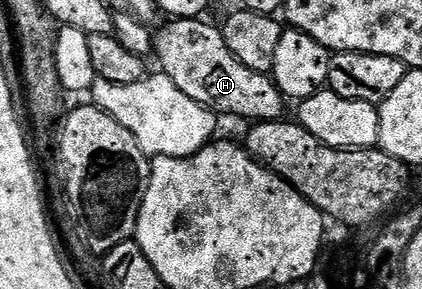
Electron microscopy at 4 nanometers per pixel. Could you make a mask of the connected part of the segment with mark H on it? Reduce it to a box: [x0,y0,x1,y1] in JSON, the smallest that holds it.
[154,18,286,122]

